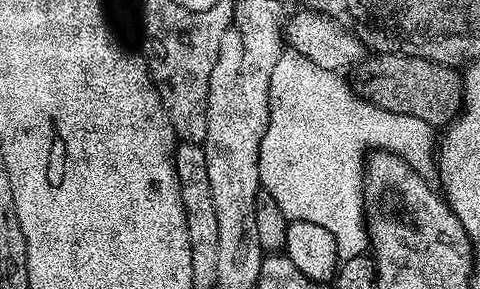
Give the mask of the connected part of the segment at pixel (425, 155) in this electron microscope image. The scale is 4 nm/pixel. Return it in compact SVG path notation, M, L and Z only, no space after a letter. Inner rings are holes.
M285 51L278 59L278 63L274 63L274 72L270 75L270 119L266 127L266 135L262 135L262 147L258 151L258 175L260 176L260 188L270 191L274 203L278 203L282 215L286 215L289 222L301 221L302 223L315 223L318 227L326 227L326 231L330 231L330 235L334 235L337 258L340 261L345 261L346 259L354 259L354 255L362 255L370 245L368 226L364 215L364 167L366 158L373 151L383 151L398 155L414 170L431 170L438 148L438 133L433 126L422 123L422 119L418 119L415 115L402 115L401 113L381 109L379 105L370 104L369 101L365 101L356 92L349 82L347 85L340 77L343 76L337 70L318 67L318 63L310 63L310 59L306 59L300 53L291 51Z

